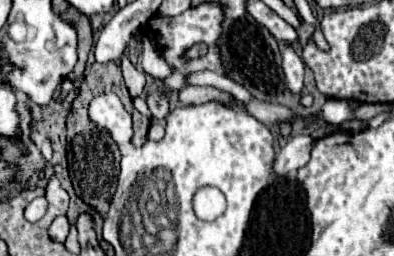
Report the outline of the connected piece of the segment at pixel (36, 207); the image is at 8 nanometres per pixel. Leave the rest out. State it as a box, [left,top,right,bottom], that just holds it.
[25,198,47,222]

